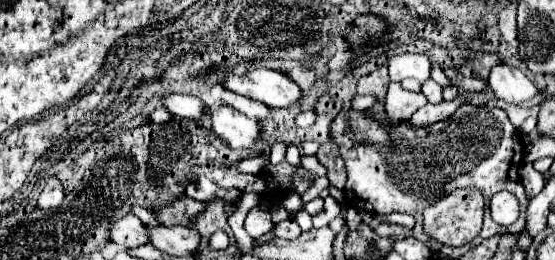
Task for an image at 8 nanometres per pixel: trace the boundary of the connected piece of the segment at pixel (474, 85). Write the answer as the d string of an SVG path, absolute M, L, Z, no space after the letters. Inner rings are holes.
M443 69L443 73L449 77L451 83L455 83L459 89L463 91L469 91L469 93L477 93L477 91L483 91L485 89L485 81L479 79L479 77L465 77L463 73L459 73L457 69Z

